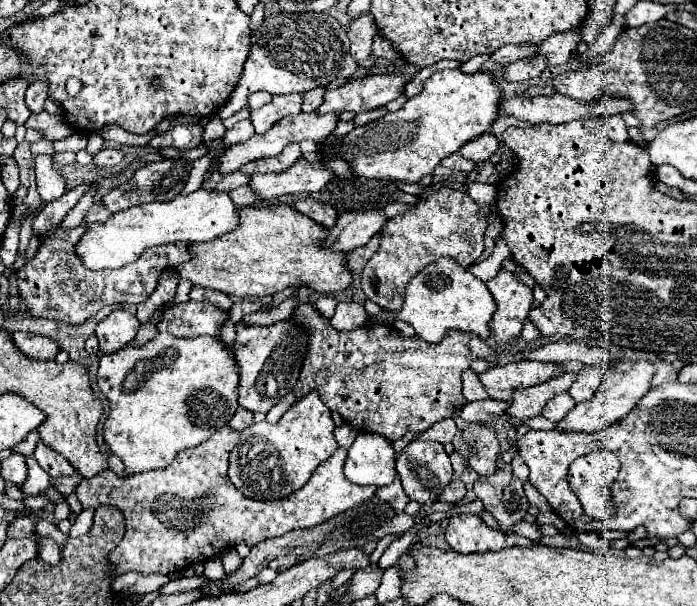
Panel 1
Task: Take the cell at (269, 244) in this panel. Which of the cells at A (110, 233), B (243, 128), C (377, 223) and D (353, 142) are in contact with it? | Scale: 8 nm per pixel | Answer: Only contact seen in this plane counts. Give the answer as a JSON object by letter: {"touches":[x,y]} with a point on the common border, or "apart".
{"A":{"touches":[219,235]},"B":"apart","C":{"touches":[329,247]},"D":"apart"}

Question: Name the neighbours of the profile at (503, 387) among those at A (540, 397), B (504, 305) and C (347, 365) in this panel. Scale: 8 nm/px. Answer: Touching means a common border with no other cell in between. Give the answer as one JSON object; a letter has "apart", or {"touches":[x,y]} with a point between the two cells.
{"A":{"touches":[535,385]},"B":"apart","C":{"touches":[526,359]}}

